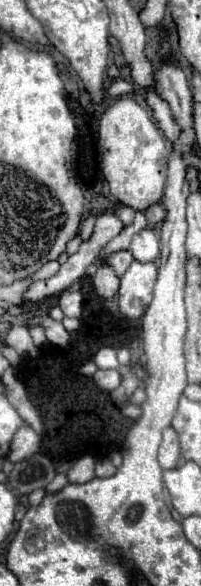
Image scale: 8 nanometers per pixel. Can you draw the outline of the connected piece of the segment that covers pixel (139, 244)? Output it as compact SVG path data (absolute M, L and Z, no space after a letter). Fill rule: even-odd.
M144 228L144 230L140 230L140 232L134 234L132 244L130 244L128 250L132 252L132 256L138 262L152 262L152 260L158 258L158 252L160 252L158 238L156 238L156 234L152 230Z

